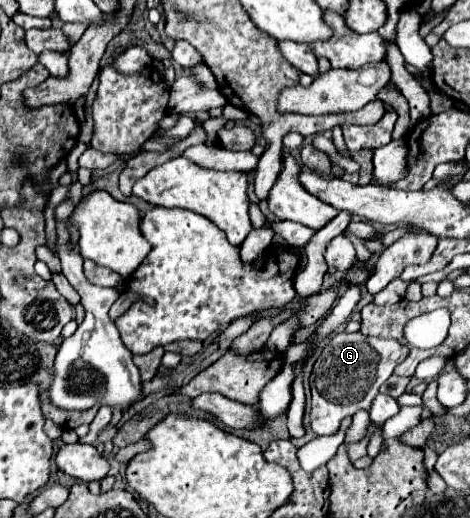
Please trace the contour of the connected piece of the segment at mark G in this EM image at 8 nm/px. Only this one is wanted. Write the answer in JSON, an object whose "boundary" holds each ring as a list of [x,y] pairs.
{"boundary":[[[337,333],[323,347],[311,373],[311,429],[317,435],[335,435],[341,421],[353,417],[357,411],[371,409],[379,387],[393,375],[395,367],[407,359],[409,347],[395,339],[365,337],[355,333]]]}

